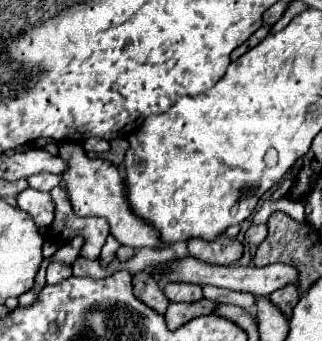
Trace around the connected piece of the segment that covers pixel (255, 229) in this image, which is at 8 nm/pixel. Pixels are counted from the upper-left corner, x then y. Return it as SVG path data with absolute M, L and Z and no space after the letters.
M253 225L245 233L245 241L247 243L255 243L255 245L259 245L265 237L267 237L267 227L265 225Z

